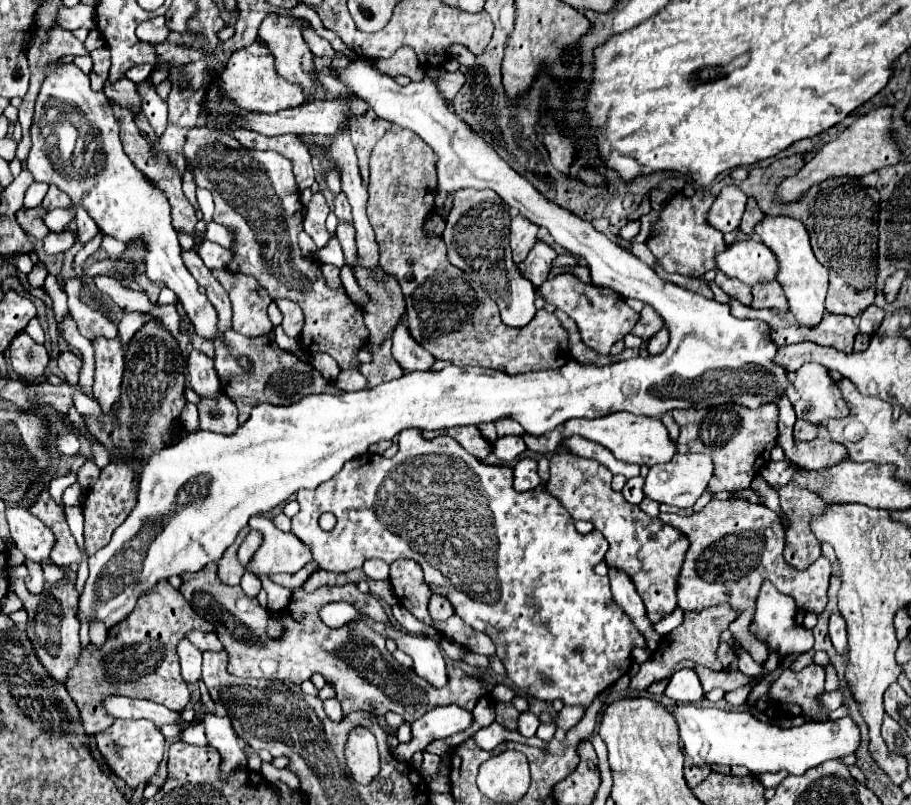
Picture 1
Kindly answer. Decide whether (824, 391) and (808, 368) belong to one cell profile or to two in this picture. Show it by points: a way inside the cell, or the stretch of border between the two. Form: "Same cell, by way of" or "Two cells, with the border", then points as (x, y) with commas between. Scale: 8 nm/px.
Same cell, by way of (813, 380)

